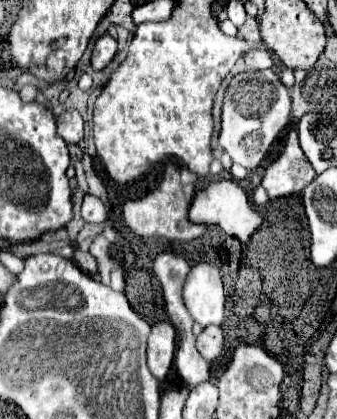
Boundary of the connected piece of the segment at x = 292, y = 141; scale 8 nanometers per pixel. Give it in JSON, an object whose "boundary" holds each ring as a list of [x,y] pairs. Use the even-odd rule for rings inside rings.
{"boundary":[[[292,128],[288,132],[284,152],[266,168],[262,186],[268,190],[268,196],[274,200],[280,196],[302,192],[314,178],[316,172],[310,166],[308,158],[302,154],[302,148],[298,144],[298,132],[296,128]]]}

